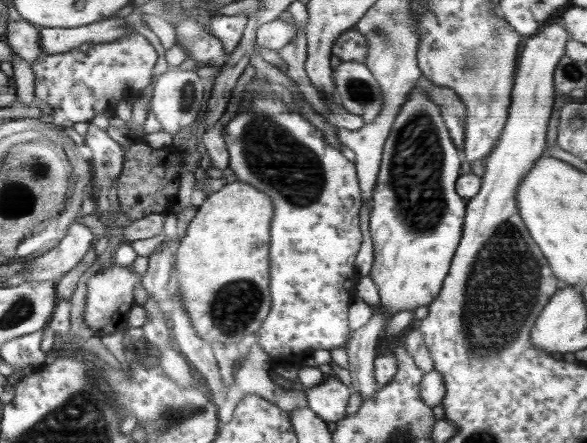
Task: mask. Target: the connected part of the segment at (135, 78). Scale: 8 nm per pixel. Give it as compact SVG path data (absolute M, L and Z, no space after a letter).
M133 31L119 40L88 45L85 48L75 48L56 55L45 55L41 60L30 63L36 78L34 94L53 110L59 110L69 121L89 123L98 114L113 114L121 100L137 100L141 96L143 88L151 82L157 58L159 58L157 50L146 37L137 31Z

